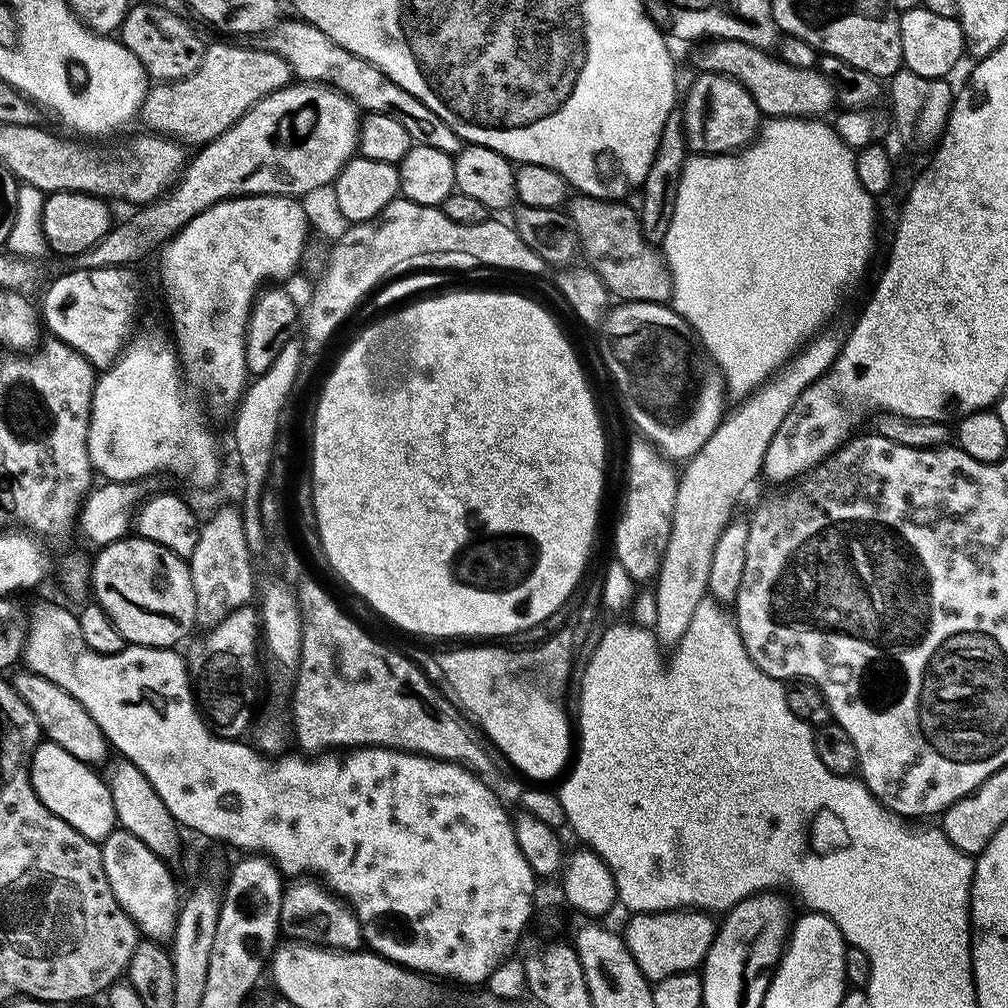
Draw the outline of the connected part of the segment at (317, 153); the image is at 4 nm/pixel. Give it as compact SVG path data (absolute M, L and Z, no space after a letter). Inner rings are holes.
M289 82L277 92L264 96L230 130L226 130L209 144L203 145L196 157L187 161L178 183L167 194L151 204L143 205L130 220L117 223L107 235L90 250L82 254L65 257L61 271L76 269L100 269L123 267L138 261L154 246L163 245L180 232L198 214L202 214L212 204L230 200L234 196L290 196L304 198L307 192L316 192L335 181L336 175L352 159L358 148L358 109L349 96L343 96L328 84Z

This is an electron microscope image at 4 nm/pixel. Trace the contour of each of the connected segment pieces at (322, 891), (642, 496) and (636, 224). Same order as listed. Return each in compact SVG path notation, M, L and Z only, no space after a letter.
M300 878L285 887L280 911L280 931L293 941L336 949L359 949L362 944L359 918L339 896L316 878Z
M643 438L628 448L628 489L624 492L624 509L616 524L614 560L626 568L635 582L651 581L660 571L660 563L670 538L672 515L676 501L677 469Z
M572 194L566 200L566 215L576 232L583 263L601 279L617 301L651 304L668 304L671 301L672 275L668 273L668 266L657 245L643 237L640 218L633 205L631 208L628 202Z

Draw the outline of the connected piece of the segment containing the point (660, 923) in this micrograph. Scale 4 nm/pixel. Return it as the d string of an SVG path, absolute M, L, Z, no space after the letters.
M703 910L637 912L627 918L628 925L622 928L624 945L649 982L670 978L670 974L699 969L714 942L718 927L717 921Z

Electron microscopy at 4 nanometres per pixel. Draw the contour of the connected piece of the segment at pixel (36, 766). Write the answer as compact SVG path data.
M42 740L32 752L29 768L31 785L42 804L58 818L74 826L83 837L99 843L116 828L118 821L112 795L107 783L101 775L99 778L91 765L76 759L57 743Z

